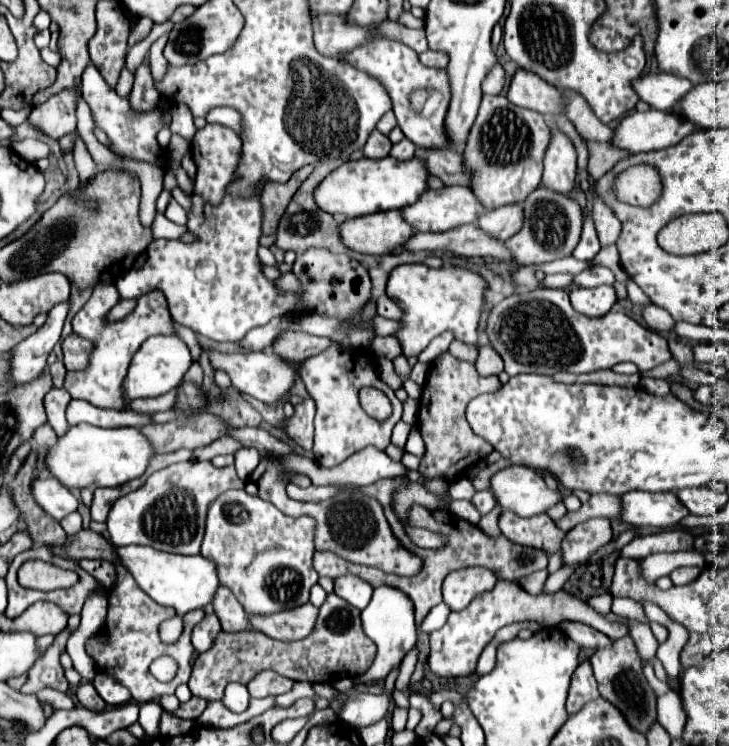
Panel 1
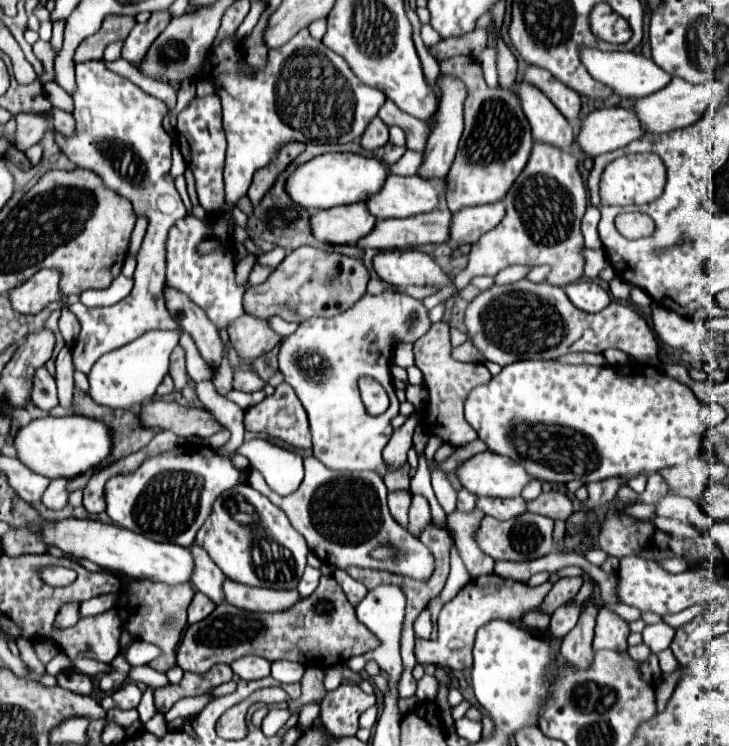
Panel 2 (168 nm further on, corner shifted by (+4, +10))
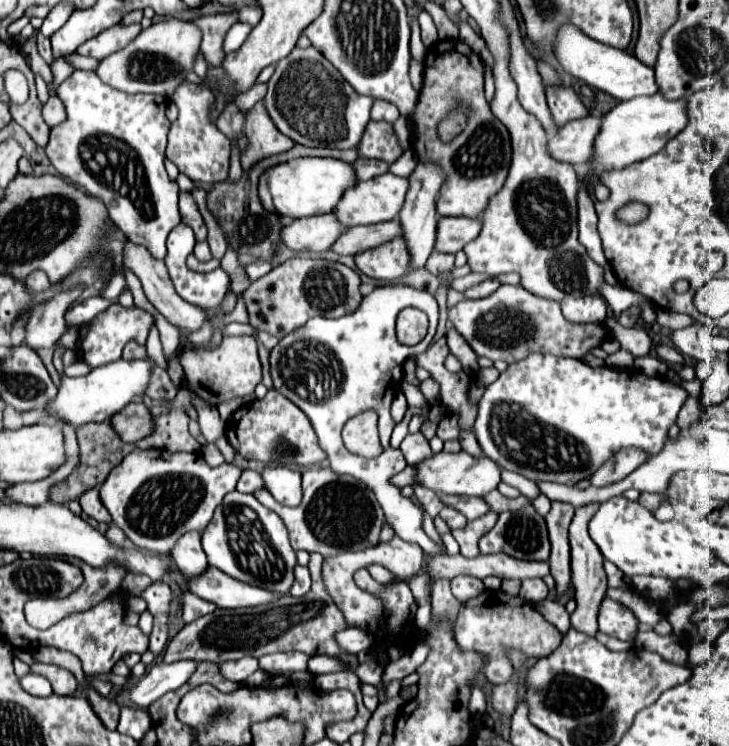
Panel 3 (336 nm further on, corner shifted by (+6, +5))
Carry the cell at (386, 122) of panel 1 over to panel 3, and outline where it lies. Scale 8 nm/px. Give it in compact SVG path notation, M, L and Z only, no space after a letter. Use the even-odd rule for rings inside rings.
M375 101L373 109L371 109L371 119L373 121L387 121L387 123L395 123L395 119L399 119L399 111L393 103L389 101Z

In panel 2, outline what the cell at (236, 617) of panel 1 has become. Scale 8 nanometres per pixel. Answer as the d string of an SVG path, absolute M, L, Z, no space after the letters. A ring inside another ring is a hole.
M193 544L193 546L189 546L189 552L193 554L193 560L195 560L195 568L193 568L193 576L191 576L195 590L203 592L217 604L223 604L225 602L223 600L225 574L221 574L221 570L215 566L215 562L207 556L207 552L201 546Z

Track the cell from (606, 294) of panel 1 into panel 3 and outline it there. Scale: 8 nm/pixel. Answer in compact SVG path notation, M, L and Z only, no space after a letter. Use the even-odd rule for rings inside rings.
M585 295L581 299L563 299L563 315L571 323L601 323L607 317L607 303L599 295Z

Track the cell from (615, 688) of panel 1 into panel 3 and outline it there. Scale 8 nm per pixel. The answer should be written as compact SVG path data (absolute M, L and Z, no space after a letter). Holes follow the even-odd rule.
M605 597L605 601L599 607L599 631L625 641L629 637L635 637L637 619L627 607Z

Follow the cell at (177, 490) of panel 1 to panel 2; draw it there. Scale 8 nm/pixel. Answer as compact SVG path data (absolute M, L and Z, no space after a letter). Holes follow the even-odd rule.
M205 444L177 446L161 456L149 456L145 462L131 474L117 474L105 484L107 514L117 524L135 534L141 534L155 542L171 542L179 546L191 546L195 542L197 530L203 526L211 514L215 498L239 482L239 470L231 464L229 458L215 454L213 448Z

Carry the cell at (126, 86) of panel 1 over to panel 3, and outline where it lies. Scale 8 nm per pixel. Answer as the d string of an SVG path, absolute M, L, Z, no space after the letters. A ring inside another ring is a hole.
M115 25L111 29L105 29L97 37L85 41L77 49L77 53L89 55L95 59L105 59L105 55L111 55L113 51L121 51L123 47L127 47L139 33L141 33L141 25L129 25L129 27Z

